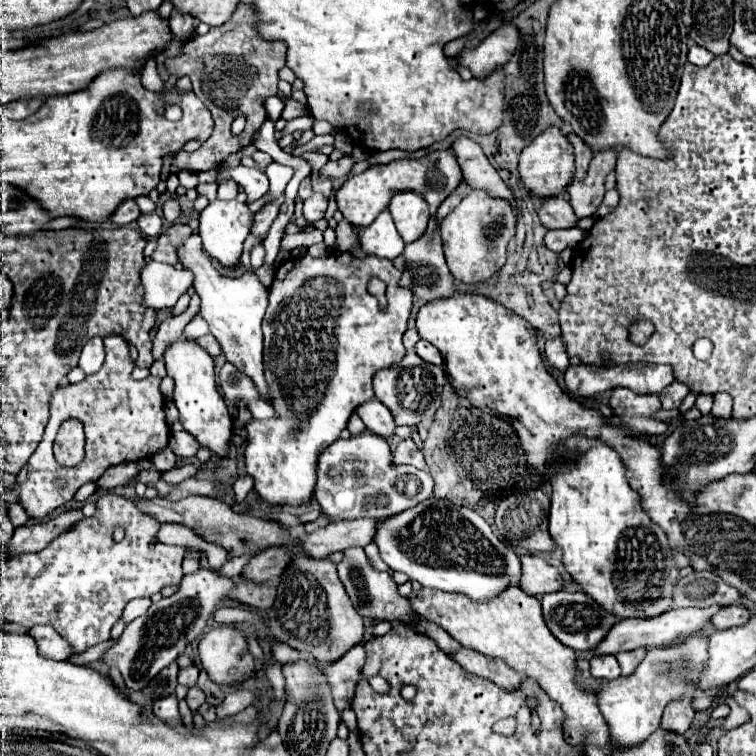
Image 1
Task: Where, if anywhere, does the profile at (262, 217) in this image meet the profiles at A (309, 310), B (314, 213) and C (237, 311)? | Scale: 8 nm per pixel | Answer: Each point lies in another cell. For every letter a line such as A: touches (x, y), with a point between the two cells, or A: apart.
A: apart
B: apart
C: touches (255, 237)

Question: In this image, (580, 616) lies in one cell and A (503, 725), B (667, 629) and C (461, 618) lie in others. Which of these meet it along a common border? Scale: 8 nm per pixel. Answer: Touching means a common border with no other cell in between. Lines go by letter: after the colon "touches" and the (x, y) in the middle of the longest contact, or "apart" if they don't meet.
A: apart
B: touches (604, 637)
C: touches (552, 633)

